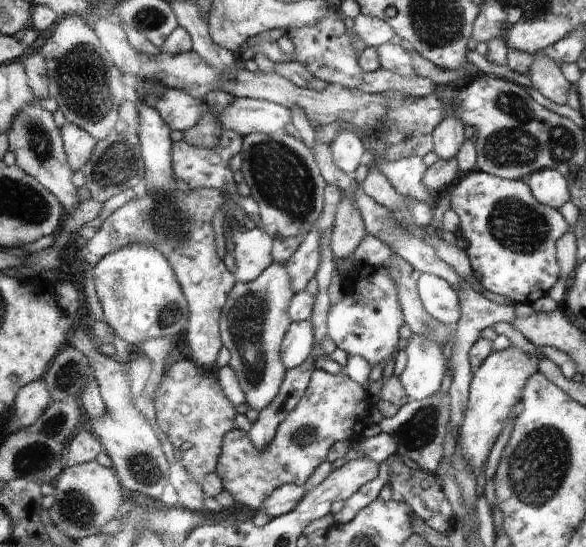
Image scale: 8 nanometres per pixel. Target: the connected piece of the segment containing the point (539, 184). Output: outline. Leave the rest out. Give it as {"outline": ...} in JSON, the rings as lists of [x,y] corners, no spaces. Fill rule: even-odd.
{"outline":[[[542,169],[533,172],[525,179],[532,189],[536,200],[550,208],[560,208],[570,200],[570,186],[566,186],[566,177],[558,170]]]}

